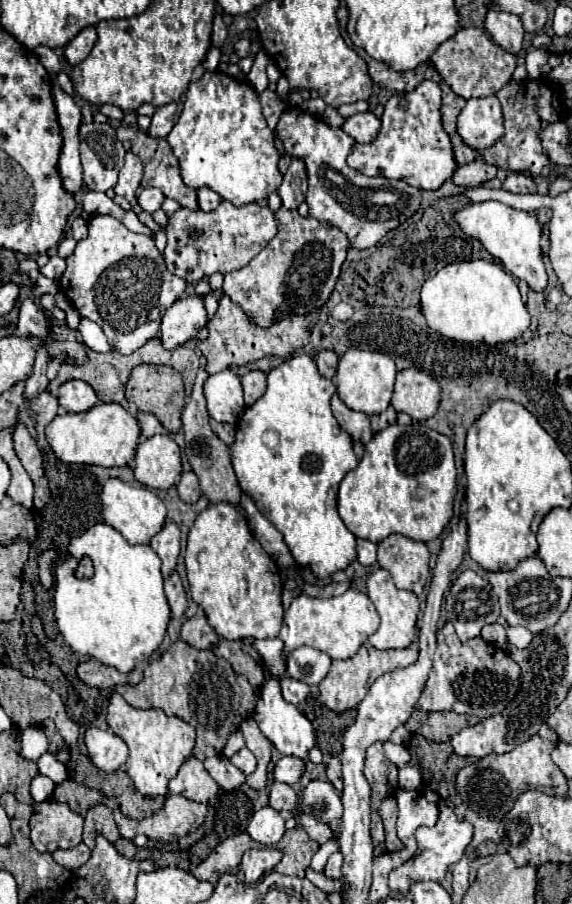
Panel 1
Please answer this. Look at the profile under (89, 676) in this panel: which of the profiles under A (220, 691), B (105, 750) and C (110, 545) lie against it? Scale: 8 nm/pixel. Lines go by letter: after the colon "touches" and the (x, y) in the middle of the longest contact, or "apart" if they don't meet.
A: touches (130, 683)
B: apart
C: touches (115, 667)

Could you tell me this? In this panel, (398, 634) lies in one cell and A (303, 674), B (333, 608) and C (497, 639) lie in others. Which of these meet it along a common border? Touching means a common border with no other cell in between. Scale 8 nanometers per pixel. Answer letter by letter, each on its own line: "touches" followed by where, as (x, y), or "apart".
A: apart
B: touches (377, 613)
C: apart

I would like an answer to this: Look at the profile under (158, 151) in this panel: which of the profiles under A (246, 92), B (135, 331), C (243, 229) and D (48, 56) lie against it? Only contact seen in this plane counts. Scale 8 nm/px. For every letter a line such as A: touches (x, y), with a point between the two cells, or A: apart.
A: touches (178, 166)
B: apart
C: touches (190, 208)
D: apart

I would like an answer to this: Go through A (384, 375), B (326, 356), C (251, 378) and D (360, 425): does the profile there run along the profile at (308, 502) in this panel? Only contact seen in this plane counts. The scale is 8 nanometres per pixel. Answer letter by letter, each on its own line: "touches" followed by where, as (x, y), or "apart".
A: touches (335, 385)
B: touches (319, 372)
C: touches (263, 394)
D: touches (337, 420)

